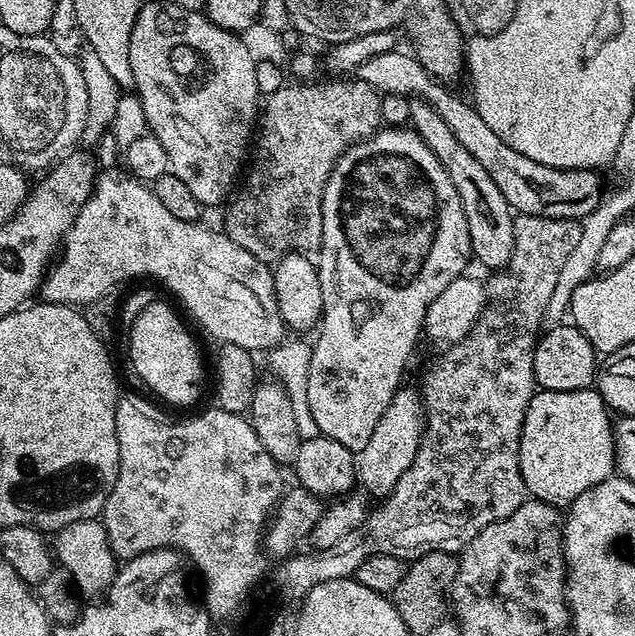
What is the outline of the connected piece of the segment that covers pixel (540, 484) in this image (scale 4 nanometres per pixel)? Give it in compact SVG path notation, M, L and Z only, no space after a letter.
M538 389L533 395L531 404L525 413L523 420L523 432L521 433L521 443L519 444L519 468L523 476L523 484L530 499L546 502L558 508L568 507L570 502L576 502L579 496L583 496L591 488L599 486L603 480L611 477L615 470L615 455L613 453L613 427L614 423L609 422L611 411L606 406L605 401L601 399L601 395L596 389L588 390L543 390Z

